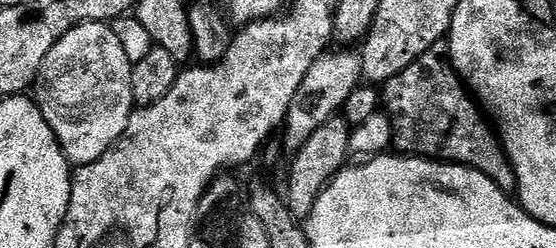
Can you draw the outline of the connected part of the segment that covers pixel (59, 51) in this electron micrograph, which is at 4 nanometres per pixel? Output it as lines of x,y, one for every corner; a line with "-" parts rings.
85,23
69,31
64,38
56,41
52,53
44,57
44,65
38,70
38,79
33,85
32,95
36,100
40,113
44,113
44,121
58,138
71,164
81,165
91,163
104,153
116,140
122,136
128,125
130,116
136,110
134,94
132,93
132,73
134,64
130,63
124,53
124,45
110,25
104,23

